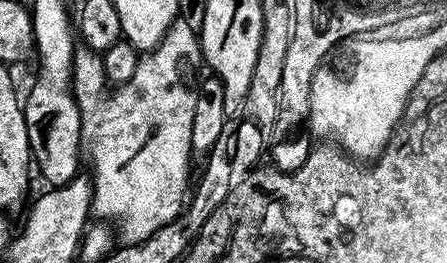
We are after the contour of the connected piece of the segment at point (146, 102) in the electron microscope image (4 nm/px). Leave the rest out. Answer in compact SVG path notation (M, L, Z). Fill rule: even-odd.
M176 17L174 21L171 23L170 29L165 33L165 37L162 39L162 41L152 49L152 51L146 52L140 58L139 64L137 65L137 73L133 73L133 77L129 77L129 81L125 81L124 83L118 84L114 89L111 89L111 92L107 95L107 90L109 90L108 84L105 82L103 78L103 57L100 52L97 51L90 51L90 49L86 46L80 46L78 50L76 50L75 53L75 66L73 68L73 90L75 92L75 100L77 101L77 105L79 106L79 112L81 113L81 137L83 138L83 151L85 152L86 158L87 155L89 158L91 158L91 171L89 170L89 178L91 181L91 209L94 215L94 218L99 221L112 221L111 219L115 219L115 227L114 230L117 232L119 230L119 235L121 238L124 239L127 243L132 243L132 245L138 245L140 243L144 243L146 239L148 239L153 233L157 233L157 229L161 229L165 225L169 225L174 221L179 214L182 212L184 206L185 206L185 196L188 194L189 191L189 183L187 187L187 166L190 165L191 159L193 160L193 152L191 149L191 138L193 137L193 105L195 104L195 92L192 90L192 88L189 86L186 87L185 84L183 84L183 75L181 72L179 72L179 66L182 65L182 63L199 63L201 59L201 48L199 45L199 36L193 29L189 29L189 21L185 21L184 19L180 19Z

